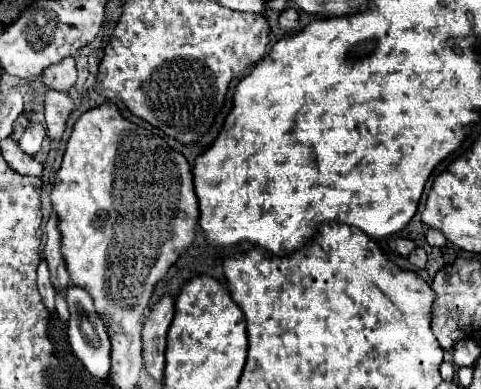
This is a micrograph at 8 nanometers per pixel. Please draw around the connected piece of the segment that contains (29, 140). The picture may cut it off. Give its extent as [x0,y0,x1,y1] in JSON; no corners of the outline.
[18,123,46,157]

